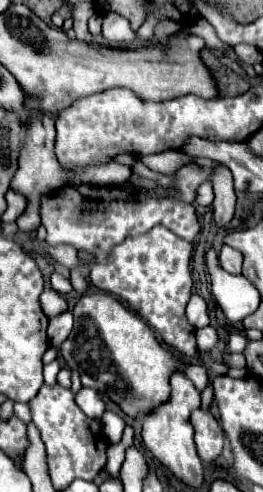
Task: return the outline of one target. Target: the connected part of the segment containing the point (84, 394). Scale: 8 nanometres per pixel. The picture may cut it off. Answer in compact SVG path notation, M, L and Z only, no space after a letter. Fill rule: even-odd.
M82 387L75 396L75 402L83 410L83 414L92 419L101 419L105 412L105 402L101 394L92 388Z

